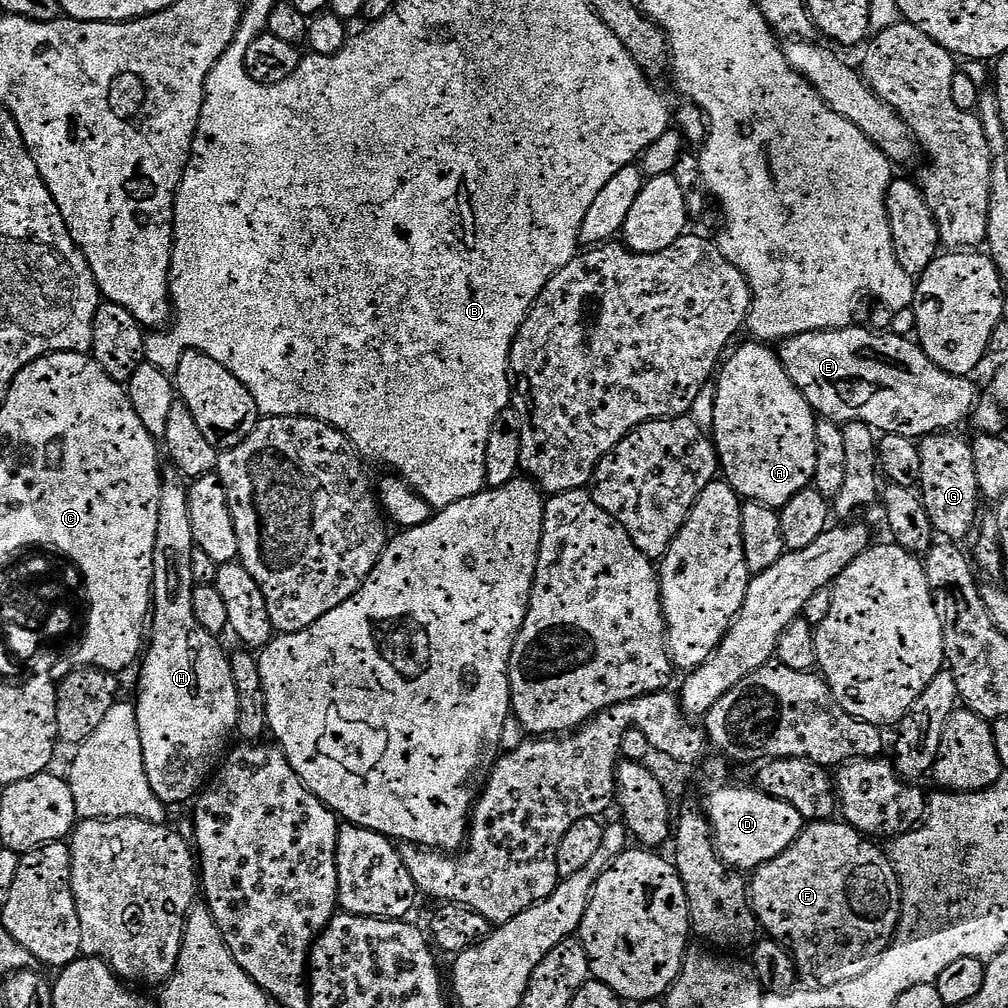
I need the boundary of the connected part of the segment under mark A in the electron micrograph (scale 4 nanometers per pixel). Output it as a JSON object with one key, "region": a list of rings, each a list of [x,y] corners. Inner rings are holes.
{"region":[[[751,343],[742,345],[736,353],[733,351],[719,369],[714,382],[716,401],[714,426],[710,429],[710,435],[716,446],[719,471],[728,485],[745,501],[765,504],[779,510],[786,506],[786,502],[790,502],[790,498],[794,498],[794,494],[812,484],[818,417],[798,386],[794,386],[790,374],[786,374],[779,355],[773,349],[771,352],[767,343]]]}

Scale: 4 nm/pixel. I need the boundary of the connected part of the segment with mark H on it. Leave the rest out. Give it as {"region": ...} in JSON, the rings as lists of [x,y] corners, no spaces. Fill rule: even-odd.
{"region":[[[165,471],[160,486],[160,509],[158,510],[158,538],[154,546],[154,582],[152,588],[152,609],[150,615],[150,639],[146,644],[146,651],[142,656],[140,668],[140,693],[134,697],[136,717],[138,718],[138,734],[142,734],[142,758],[146,766],[146,778],[150,778],[150,790],[160,801],[169,806],[180,804],[183,800],[191,801],[209,783],[210,777],[217,771],[225,751],[224,739],[236,732],[236,723],[240,720],[238,714],[238,690],[234,690],[234,674],[230,670],[230,656],[220,645],[221,641],[206,630],[202,630],[202,622],[194,618],[194,588],[198,580],[192,577],[192,552],[194,553],[194,526],[190,526],[190,502],[188,501],[188,488],[182,483],[181,477],[175,471]]]}

